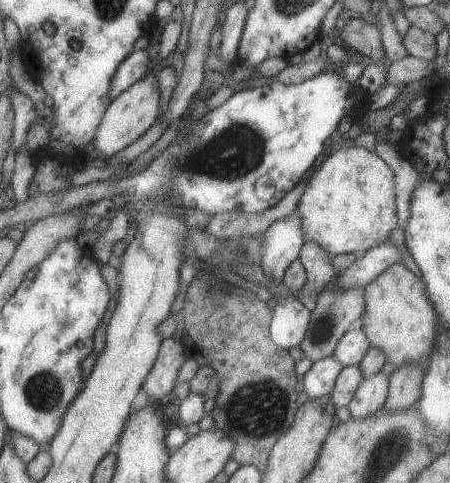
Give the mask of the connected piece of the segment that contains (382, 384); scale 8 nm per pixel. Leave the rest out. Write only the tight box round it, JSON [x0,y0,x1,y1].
[348,371,389,419]

